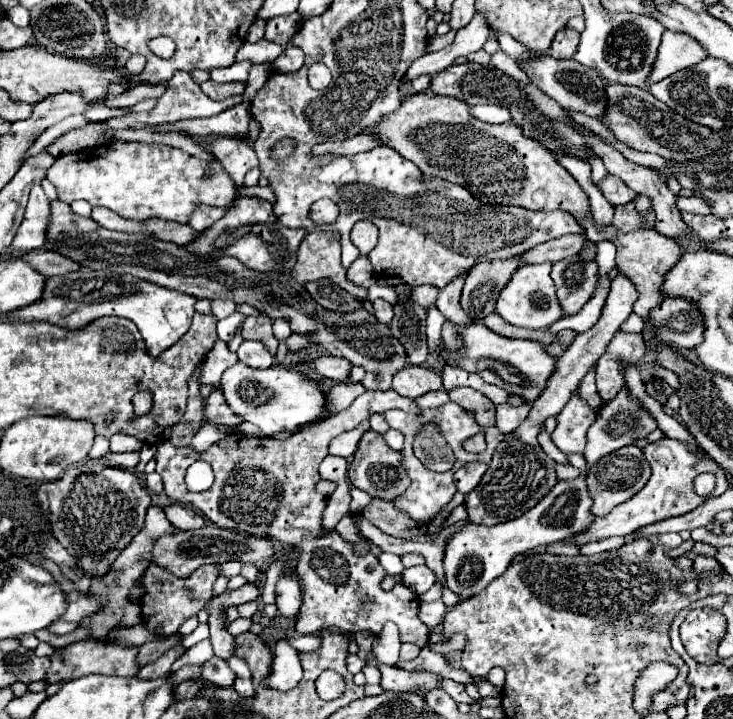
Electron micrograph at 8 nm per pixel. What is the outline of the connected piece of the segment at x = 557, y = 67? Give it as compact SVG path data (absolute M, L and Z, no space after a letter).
M543 55L543 57L535 57L535 59L537 61L527 61L527 65L519 65L519 67L529 75L529 79L543 93L553 97L563 109L581 111L589 117L601 119L601 115L605 111L605 83L597 75L597 71L583 67L571 59L553 59L551 55Z

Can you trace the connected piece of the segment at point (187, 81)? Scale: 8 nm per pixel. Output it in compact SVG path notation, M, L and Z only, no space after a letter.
M177 71L173 79L167 83L167 91L157 99L157 105L151 111L112 118L111 121L107 121L107 125L111 129L126 129L135 121L161 125L195 117L211 117L211 105L225 105L225 101L211 101L193 81L191 73Z

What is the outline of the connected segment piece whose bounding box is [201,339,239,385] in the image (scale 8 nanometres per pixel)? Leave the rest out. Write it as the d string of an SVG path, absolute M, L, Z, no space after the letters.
M219 339L215 343L215 347L207 353L205 363L203 363L203 373L201 373L201 383L219 383L221 375L225 369L229 369L231 365L235 365L239 361L239 357L229 351L229 347Z

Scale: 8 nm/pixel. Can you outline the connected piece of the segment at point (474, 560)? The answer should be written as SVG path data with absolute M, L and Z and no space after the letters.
M567 455L569 463L579 469L579 477L571 481L557 481L555 489L551 489L535 509L529 509L523 517L507 523L499 523L493 527L483 527L467 521L467 525L451 535L447 541L447 551L443 557L447 587L453 593L459 593L463 599L477 595L483 591L495 577L499 577L511 563L511 559L519 553L537 551L549 543L563 541L567 537L575 537L591 525L593 517L589 513L591 495L587 493L587 461L583 455Z

